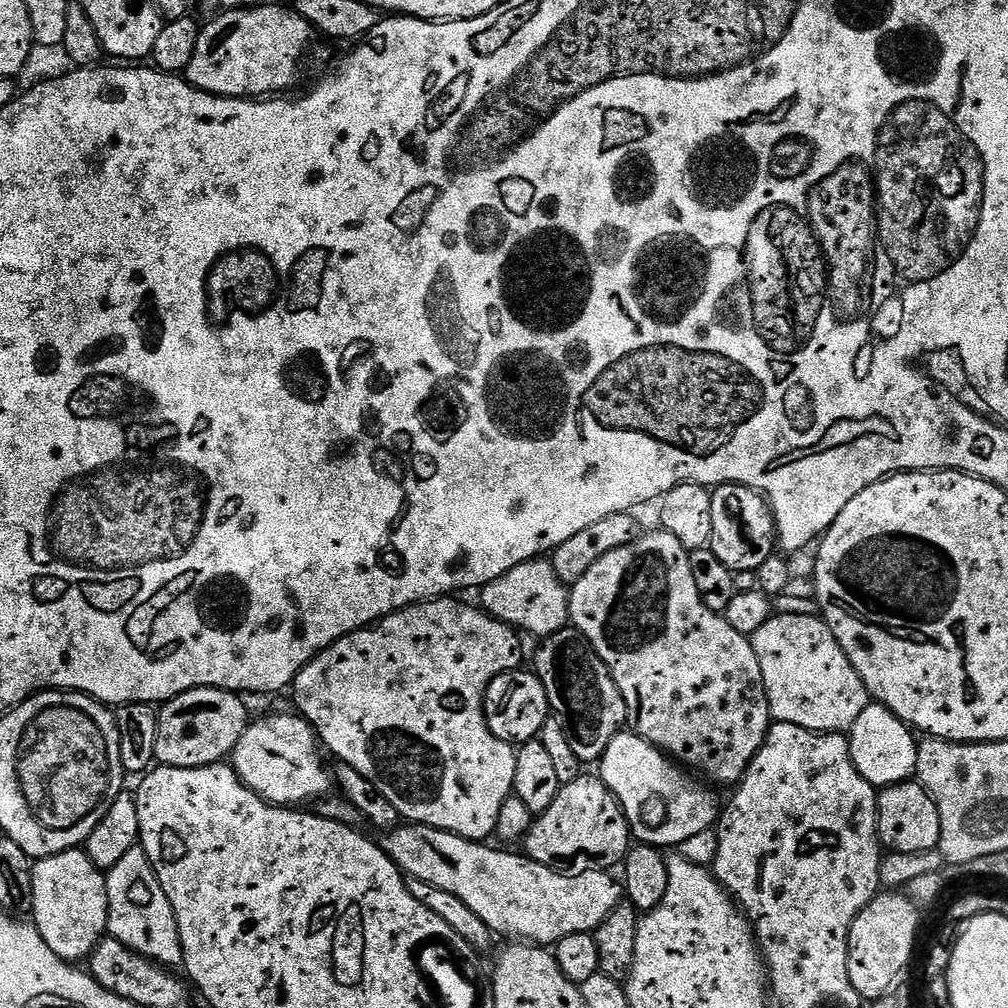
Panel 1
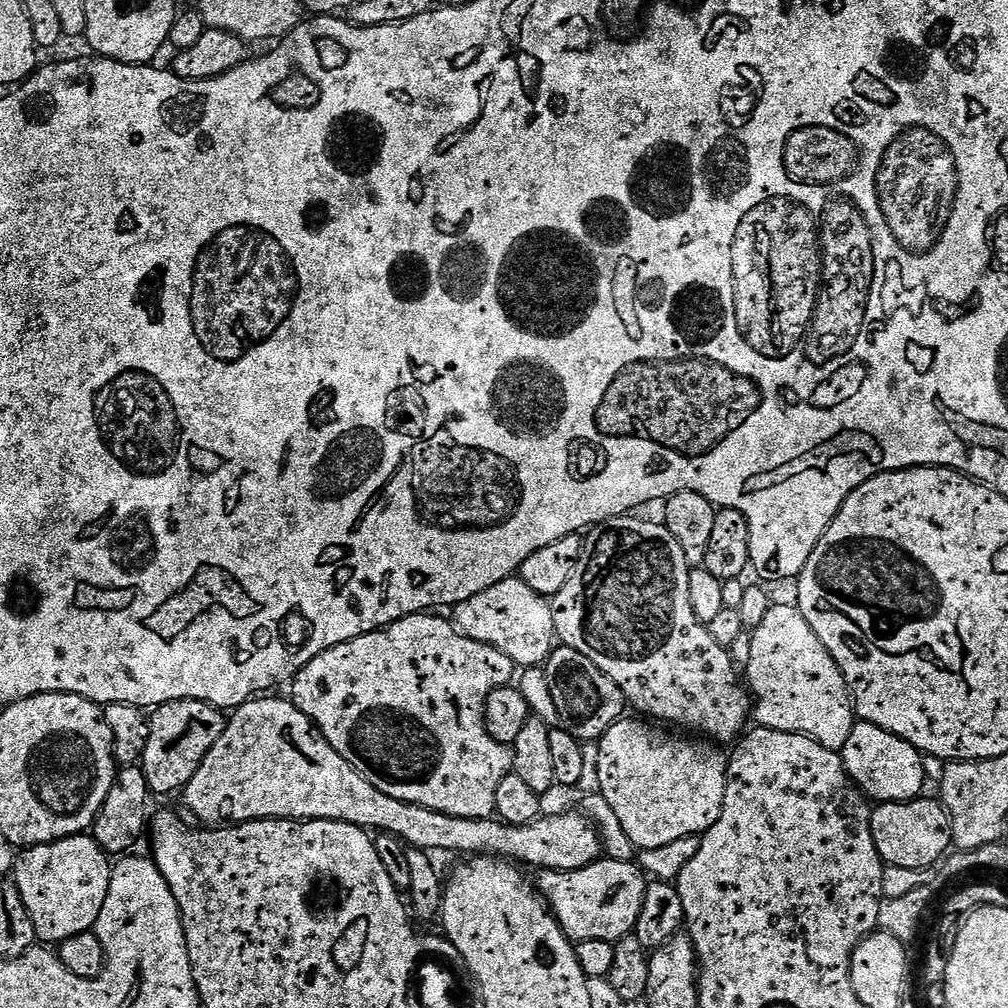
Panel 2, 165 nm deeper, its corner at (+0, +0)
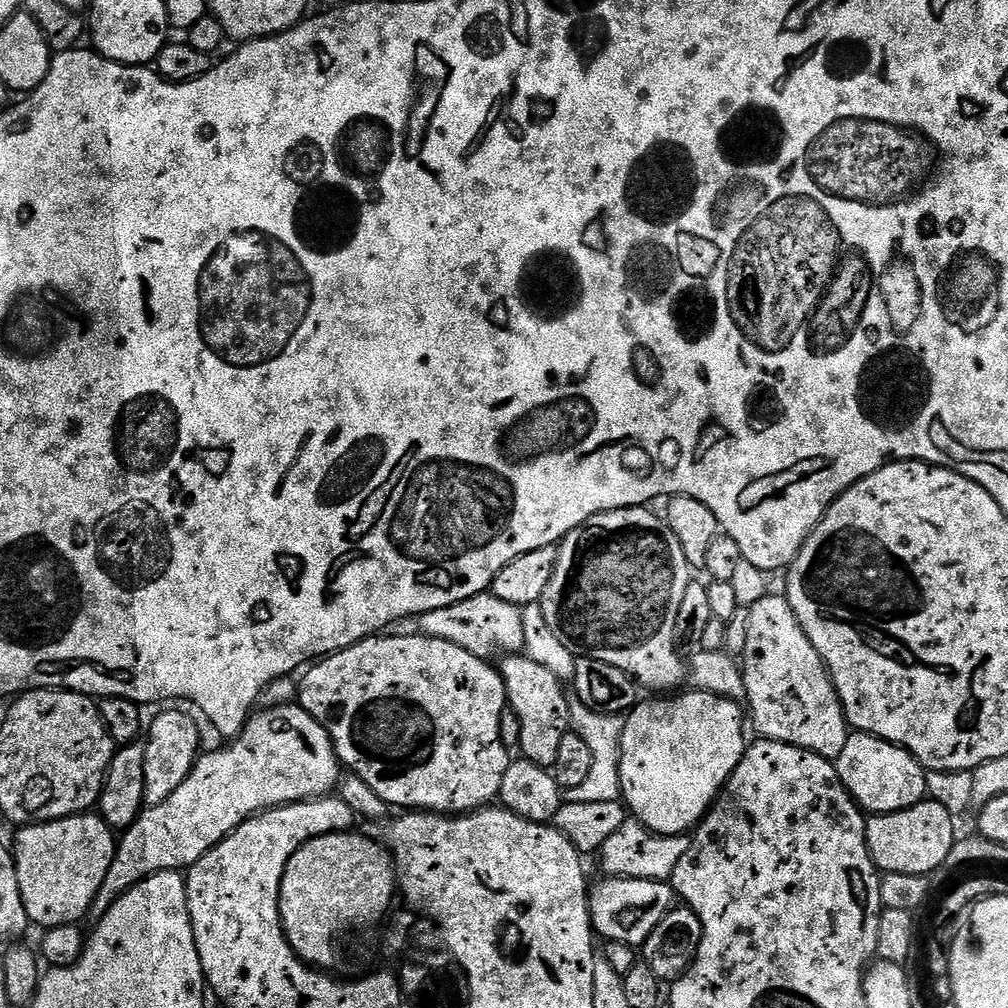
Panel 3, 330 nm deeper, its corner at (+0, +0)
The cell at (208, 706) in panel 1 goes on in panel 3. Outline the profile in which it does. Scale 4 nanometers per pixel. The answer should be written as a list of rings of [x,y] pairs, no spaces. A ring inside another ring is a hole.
[[[160,712],[146,728],[148,740],[144,744],[146,754],[146,778],[144,779],[144,803],[151,806],[166,802],[196,766],[201,755],[200,728],[184,712]]]

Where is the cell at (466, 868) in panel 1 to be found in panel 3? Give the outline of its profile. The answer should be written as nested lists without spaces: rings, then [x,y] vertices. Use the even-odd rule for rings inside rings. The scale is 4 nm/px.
[[[604,878],[601,881],[597,888],[595,885],[591,889],[588,898],[595,935],[605,936],[603,939],[608,942],[643,946],[646,938],[654,934],[654,926],[658,926],[674,906],[671,883],[634,878]]]

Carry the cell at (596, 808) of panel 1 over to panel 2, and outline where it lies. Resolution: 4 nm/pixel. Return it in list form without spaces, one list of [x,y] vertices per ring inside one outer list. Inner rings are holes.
[[[253,698],[248,700],[227,717],[222,738],[218,738],[218,742],[214,742],[214,746],[206,754],[206,758],[202,758],[202,762],[198,766],[194,778],[190,778],[190,782],[182,789],[184,804],[190,811],[196,812],[197,818],[200,819],[197,821],[207,822],[209,825],[216,826],[221,822],[244,824],[247,820],[344,820],[347,824],[353,824],[365,830],[373,830],[372,828],[376,828],[375,831],[377,833],[388,833],[392,836],[396,836],[397,839],[403,840],[405,845],[418,848],[429,854],[436,854],[436,852],[468,852],[464,854],[467,854],[469,857],[486,855],[498,856],[501,858],[511,858],[513,861],[521,862],[526,866],[529,866],[528,864],[533,864],[536,870],[569,872],[570,870],[584,868],[586,865],[593,864],[594,861],[601,859],[602,845],[600,831],[596,824],[580,810],[575,810],[575,812],[564,812],[561,816],[548,816],[548,814],[544,814],[541,815],[539,820],[535,820],[533,824],[514,826],[513,824],[505,824],[504,821],[499,818],[489,818],[486,820],[458,818],[450,814],[442,814],[438,810],[430,810],[426,806],[418,806],[410,802],[402,802],[398,798],[390,798],[390,794],[382,794],[382,790],[378,790],[378,786],[371,784],[357,768],[352,768],[350,762],[346,762],[346,758],[342,758],[342,754],[338,754],[338,750],[334,750],[334,746],[330,746],[330,742],[323,736],[320,729],[313,724],[311,718],[306,714],[302,714],[302,710],[298,710],[291,699],[268,699],[272,698]]]

